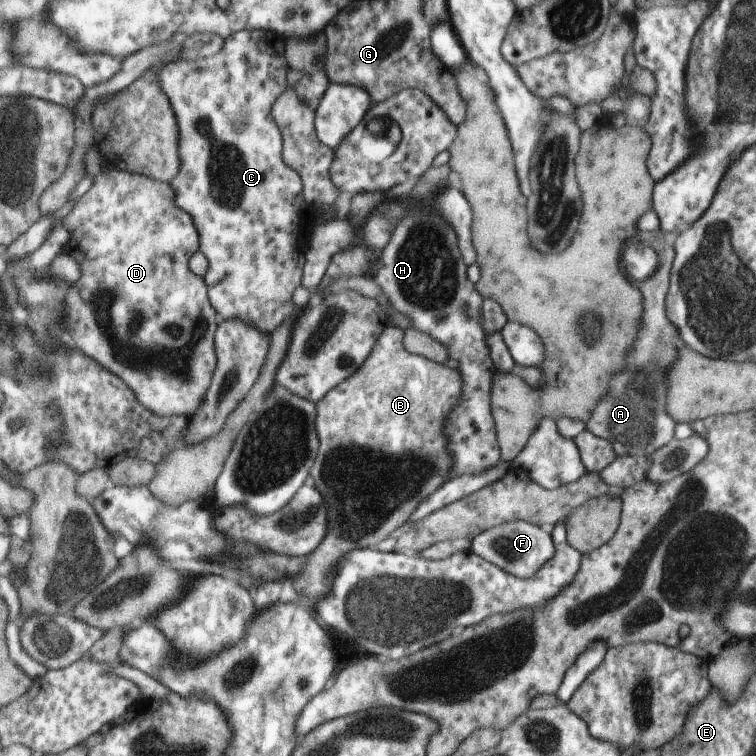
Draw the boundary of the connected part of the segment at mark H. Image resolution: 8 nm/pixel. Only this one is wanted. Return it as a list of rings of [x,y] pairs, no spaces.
[[[433,165],[428,171],[424,172],[423,176],[418,178],[418,182],[414,184],[414,188],[412,188],[411,194],[411,209],[407,210],[407,217],[404,217],[399,224],[394,226],[394,232],[392,232],[392,238],[384,248],[382,252],[381,262],[382,265],[379,266],[378,272],[375,274],[375,282],[379,284],[379,286],[383,290],[384,296],[386,296],[387,300],[394,306],[395,310],[398,310],[400,313],[404,315],[408,315],[411,319],[411,326],[426,335],[429,335],[432,339],[438,340],[449,353],[449,358],[458,360],[459,372],[460,375],[463,376],[463,397],[461,398],[461,402],[459,405],[455,407],[449,414],[447,418],[447,422],[445,423],[444,433],[448,436],[449,446],[451,447],[451,454],[453,455],[453,468],[449,473],[448,480],[452,480],[455,477],[461,475],[474,475],[483,473],[487,469],[491,469],[492,467],[496,467],[500,460],[502,460],[502,452],[499,450],[499,440],[498,440],[498,428],[495,426],[495,418],[494,413],[491,407],[491,390],[492,384],[494,382],[494,375],[496,374],[497,368],[495,367],[494,360],[491,358],[490,350],[486,344],[486,333],[483,328],[482,323],[482,314],[481,307],[483,306],[483,296],[479,294],[478,288],[475,287],[475,284],[468,279],[467,276],[467,264],[464,263],[462,259],[459,247],[458,247],[458,238],[457,233],[452,225],[449,225],[445,218],[441,216],[438,211],[435,211],[431,206],[430,202],[435,200],[437,195],[440,195],[448,186],[449,186],[449,173],[451,169],[448,165]]]

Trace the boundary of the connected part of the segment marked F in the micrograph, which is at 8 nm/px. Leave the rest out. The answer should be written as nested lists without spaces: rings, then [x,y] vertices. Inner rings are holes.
[[[525,521],[503,523],[492,529],[484,530],[470,541],[472,543],[469,549],[471,552],[520,579],[535,577],[555,557],[555,544],[551,534],[547,534],[534,523]]]

